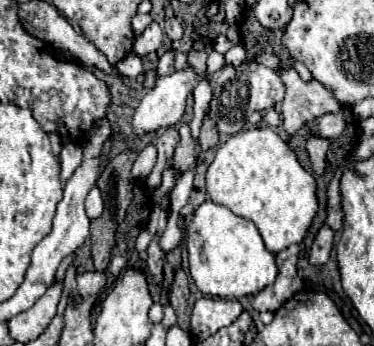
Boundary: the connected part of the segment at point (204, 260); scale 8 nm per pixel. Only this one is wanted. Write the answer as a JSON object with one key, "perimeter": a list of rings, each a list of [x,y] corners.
{"perimeter":[[[210,199],[196,209],[194,219],[186,231],[186,243],[190,275],[204,295],[240,299],[272,285],[278,275],[276,257],[264,247],[256,225],[244,217],[234,215],[226,207],[212,203]]]}

